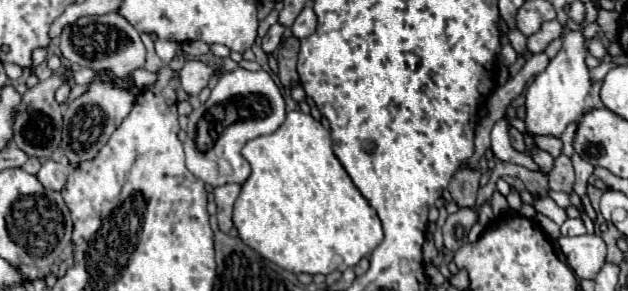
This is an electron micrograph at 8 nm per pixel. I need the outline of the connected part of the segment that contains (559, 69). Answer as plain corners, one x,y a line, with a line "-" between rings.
570,30
562,38
562,50
550,60
546,70
534,78
534,82
526,88
526,128
532,136
550,134
560,136
564,128
578,120
584,114
584,100
592,88
592,78
586,66
586,38
582,30

